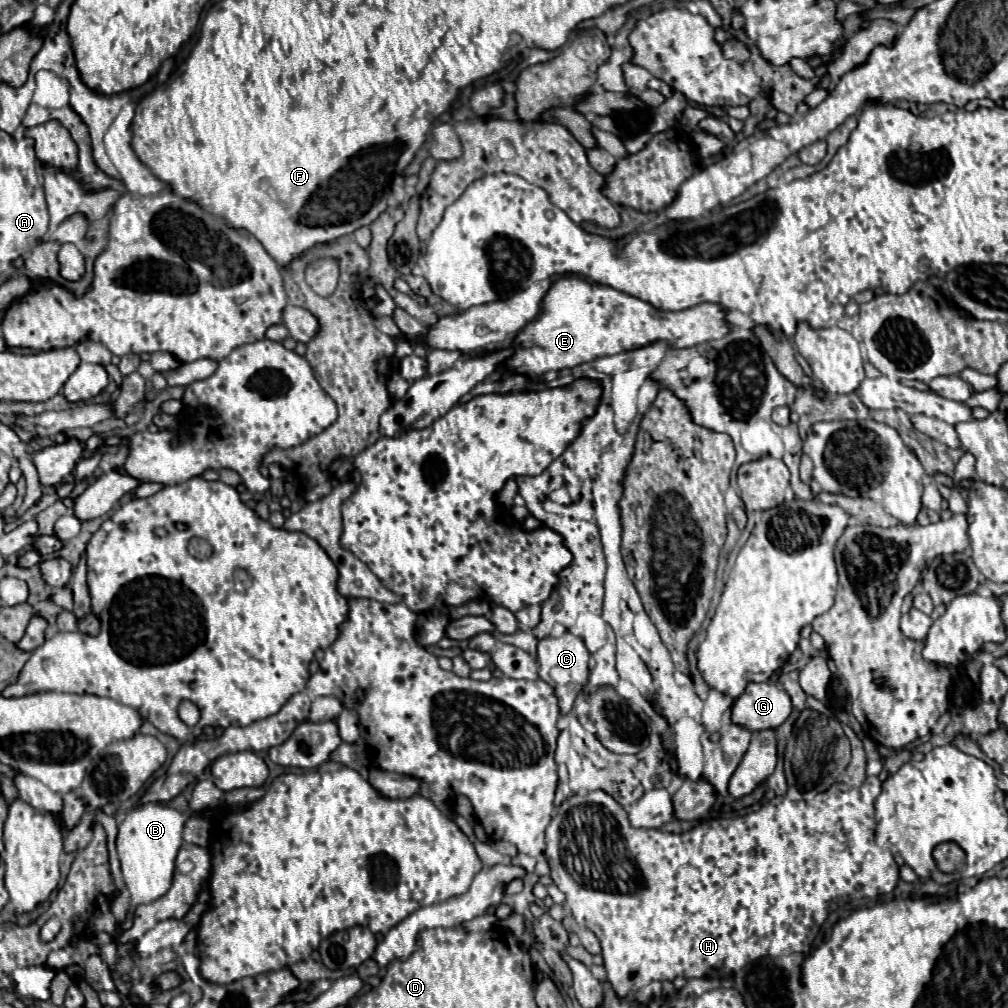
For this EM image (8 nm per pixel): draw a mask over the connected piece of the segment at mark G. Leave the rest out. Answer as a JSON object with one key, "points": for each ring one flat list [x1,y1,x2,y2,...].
{"points":[[750,683,732,705,732,721,752,731,776,729,792,711,790,695,772,683]]}

